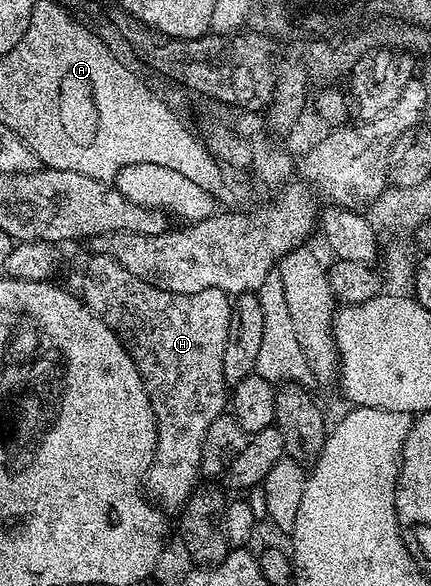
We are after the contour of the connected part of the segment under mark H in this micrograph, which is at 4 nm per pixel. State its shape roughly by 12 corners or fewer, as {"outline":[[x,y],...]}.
{"outline":[[111,257],[80,296],[146,384],[148,493],[181,511],[228,405],[231,298],[180,295]]}

